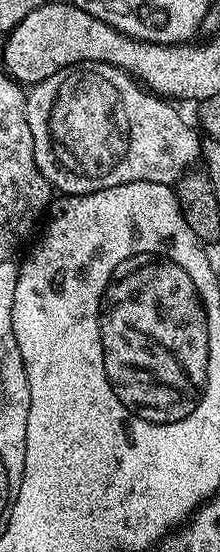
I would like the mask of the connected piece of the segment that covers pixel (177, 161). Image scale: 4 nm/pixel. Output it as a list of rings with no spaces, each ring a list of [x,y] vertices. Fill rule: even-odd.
[[[81,61],[64,67],[33,86],[26,95],[36,167],[46,182],[62,195],[84,195],[141,181],[173,186],[193,166],[190,164],[199,160],[200,133],[170,105],[173,104],[169,100],[147,91],[129,73],[109,61]]]

